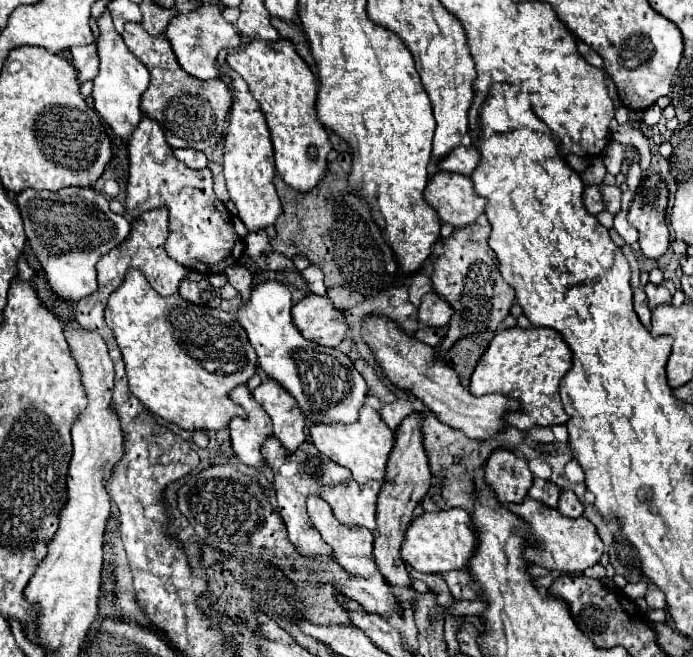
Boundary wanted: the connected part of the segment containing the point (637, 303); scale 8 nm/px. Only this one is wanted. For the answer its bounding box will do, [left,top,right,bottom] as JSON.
[634,288,650,328]

